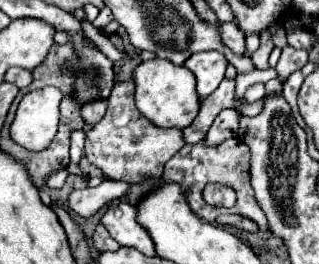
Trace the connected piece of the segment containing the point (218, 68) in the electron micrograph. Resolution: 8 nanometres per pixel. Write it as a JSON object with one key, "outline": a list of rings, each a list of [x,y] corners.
{"outline":[[[210,50],[210,52],[198,52],[194,56],[190,56],[184,66],[196,76],[196,90],[200,98],[206,98],[208,94],[212,94],[218,84],[224,80],[224,70],[226,70],[226,58],[222,52],[218,50]]]}

